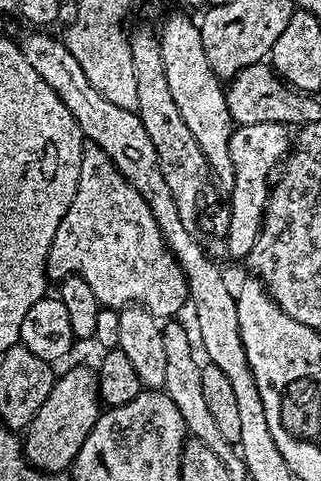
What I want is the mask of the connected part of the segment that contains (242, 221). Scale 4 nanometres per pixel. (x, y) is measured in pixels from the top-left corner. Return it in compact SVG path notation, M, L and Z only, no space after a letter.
M281 122L235 125L230 147L232 168L236 170L236 178L232 192L228 195L230 230L226 233L224 246L230 249L232 257L246 260L252 252L252 244L256 244L256 236L262 230L262 217L266 215L266 202L270 198L272 175L292 149L292 134Z

